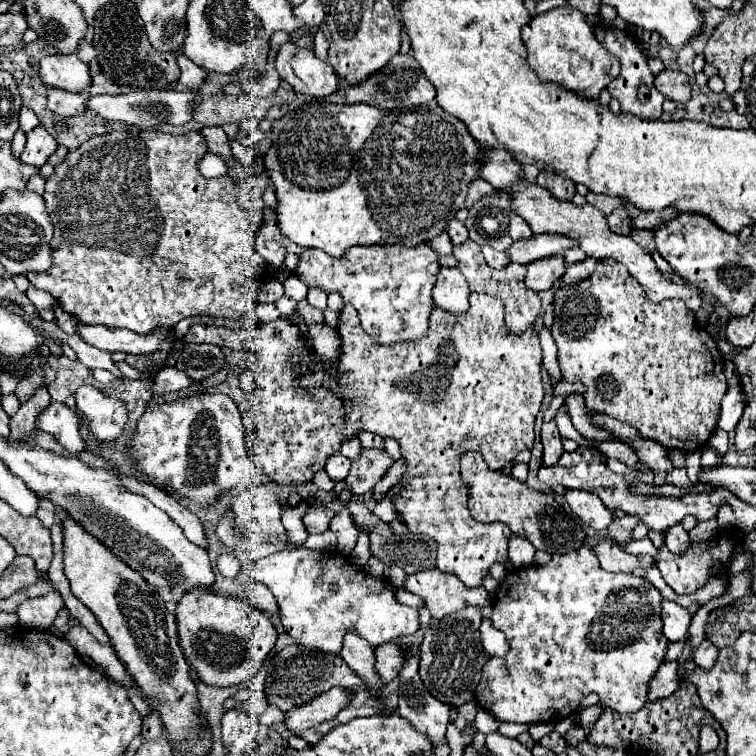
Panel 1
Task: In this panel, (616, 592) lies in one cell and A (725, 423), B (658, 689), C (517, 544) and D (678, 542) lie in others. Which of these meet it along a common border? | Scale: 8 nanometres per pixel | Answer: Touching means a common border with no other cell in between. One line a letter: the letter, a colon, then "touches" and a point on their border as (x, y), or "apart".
A: apart
B: touches (649, 680)
C: touches (523, 564)
D: apart

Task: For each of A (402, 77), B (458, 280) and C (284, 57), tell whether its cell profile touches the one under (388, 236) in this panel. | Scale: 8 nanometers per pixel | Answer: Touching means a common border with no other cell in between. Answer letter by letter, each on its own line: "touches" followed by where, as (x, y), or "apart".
A: touches (391, 108)
B: apart
C: touches (320, 97)

